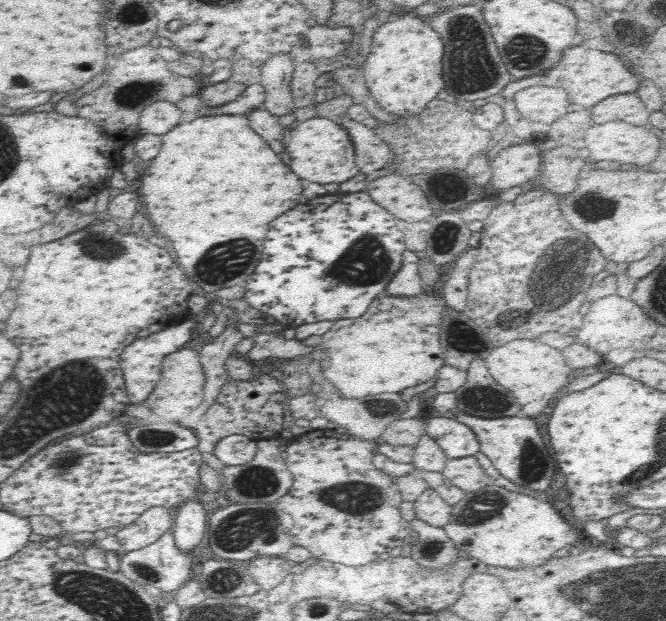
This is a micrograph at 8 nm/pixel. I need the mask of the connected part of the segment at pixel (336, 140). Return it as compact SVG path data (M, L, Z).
M301 114L291 121L286 130L286 154L292 158L292 170L310 182L333 188L358 174L353 142L337 119Z

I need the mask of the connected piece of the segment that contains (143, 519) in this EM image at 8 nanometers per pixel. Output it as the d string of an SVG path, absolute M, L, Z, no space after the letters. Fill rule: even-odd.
M163 506L145 510L132 524L121 527L115 534L118 554L154 544L162 534L173 527L173 519L173 510Z

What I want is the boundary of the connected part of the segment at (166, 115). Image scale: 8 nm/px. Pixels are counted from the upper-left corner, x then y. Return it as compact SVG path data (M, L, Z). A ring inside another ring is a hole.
M160 101L142 110L135 132L163 135L174 126L178 126L180 118L182 118L182 111L174 103Z

